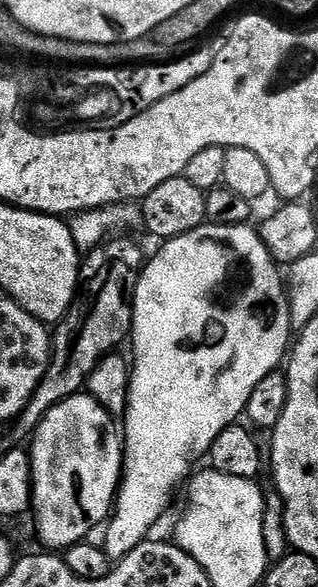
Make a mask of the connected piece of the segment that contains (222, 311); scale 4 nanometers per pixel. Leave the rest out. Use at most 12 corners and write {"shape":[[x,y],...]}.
{"shape":[[254,225],[160,246],[135,289],[123,477],[148,541],[293,342]]}

